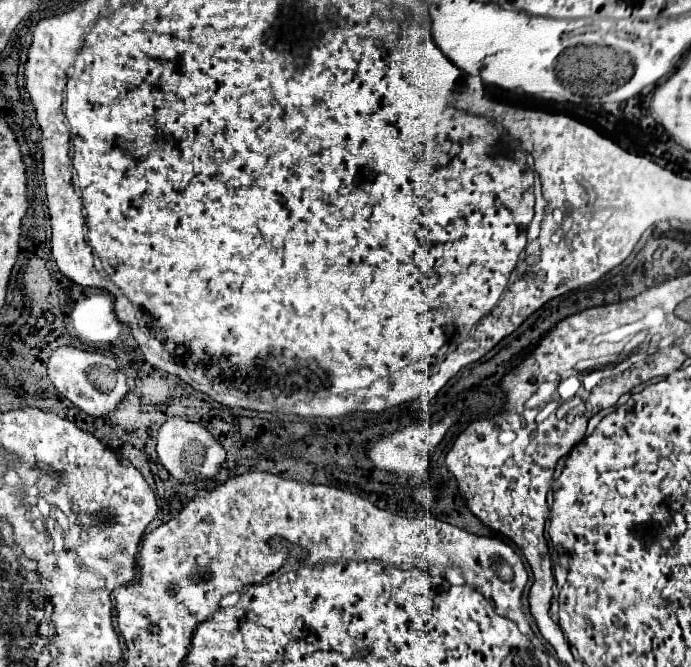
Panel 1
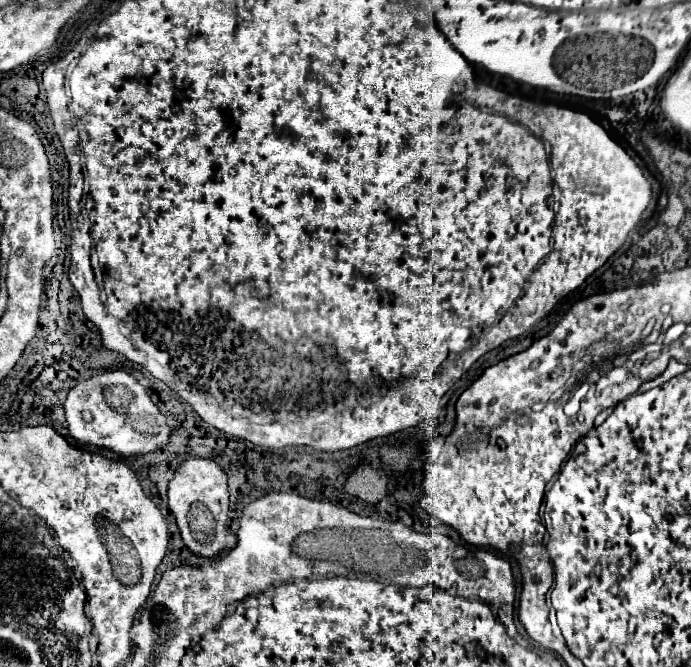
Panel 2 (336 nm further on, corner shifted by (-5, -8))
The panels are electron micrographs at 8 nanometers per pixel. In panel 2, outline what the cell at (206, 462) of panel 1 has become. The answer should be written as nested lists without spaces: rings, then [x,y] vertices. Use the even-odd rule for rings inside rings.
[[[190,456],[174,472],[174,478],[168,482],[168,508],[176,518],[180,536],[184,544],[200,556],[216,556],[224,548],[234,546],[234,536],[228,536],[226,518],[228,518],[228,478],[224,470],[210,458]]]

